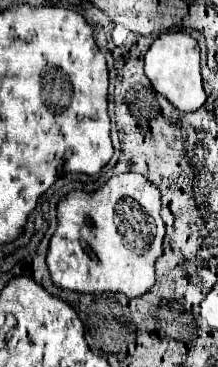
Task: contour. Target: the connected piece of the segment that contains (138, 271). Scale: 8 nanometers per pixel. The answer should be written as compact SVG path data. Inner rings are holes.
M124 172L112 176L100 190L94 192L73 191L58 202L58 228L50 240L46 264L52 274L52 282L60 288L82 292L82 294L102 294L120 292L128 298L142 296L154 284L154 262L162 254L162 240L166 236L166 226L162 222L160 190L148 182L142 174Z

